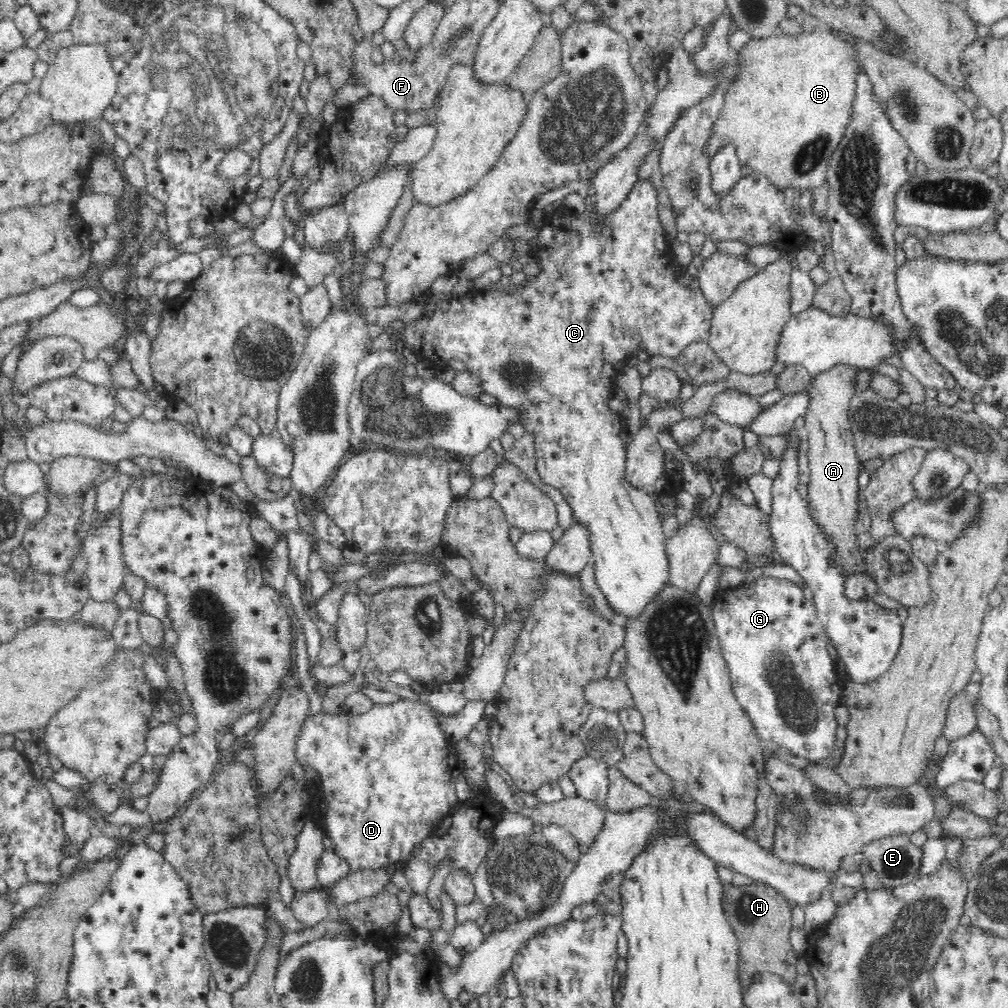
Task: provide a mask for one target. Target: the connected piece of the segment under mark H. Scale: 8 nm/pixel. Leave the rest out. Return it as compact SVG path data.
M761 883L739 887L726 884L723 897L726 917L739 941L738 972L741 985L747 987L753 976L762 971L779 974L785 983L792 983L796 976L796 962L800 962L800 957L793 952L792 942L789 942L788 932L793 927L792 903Z

